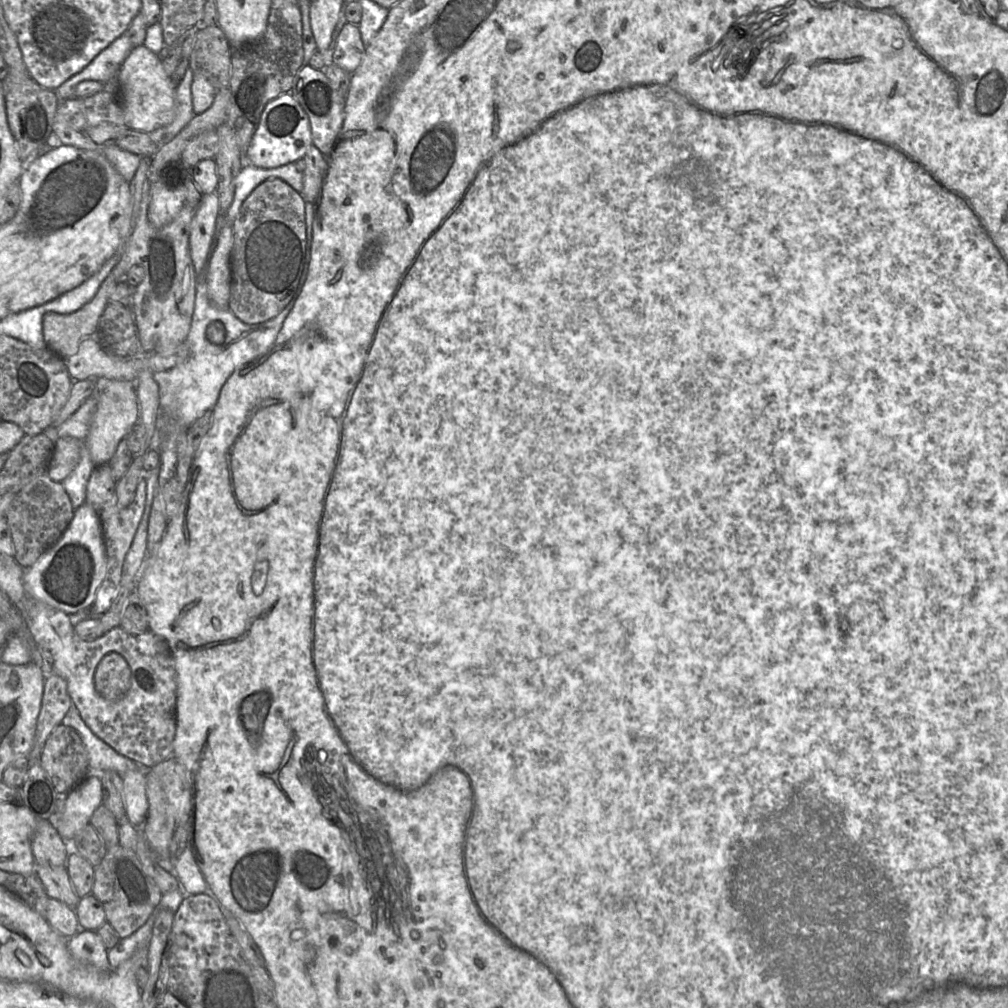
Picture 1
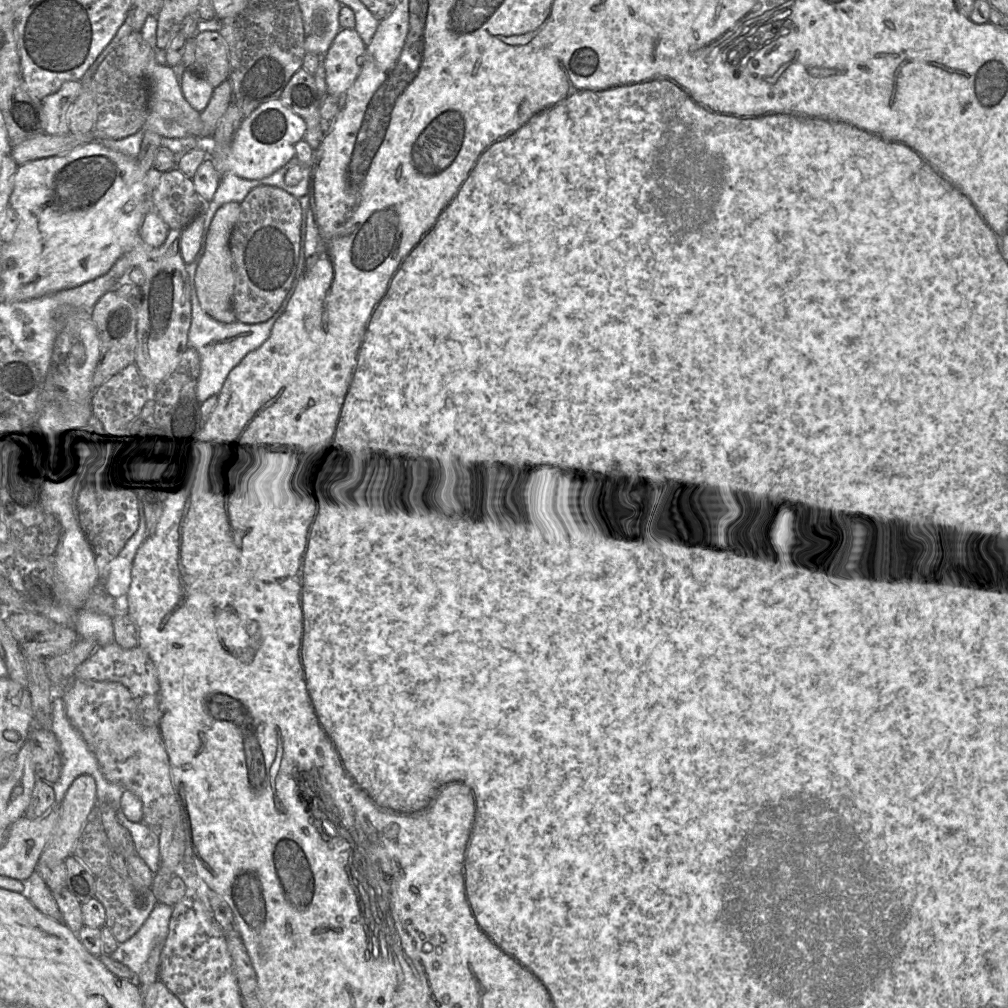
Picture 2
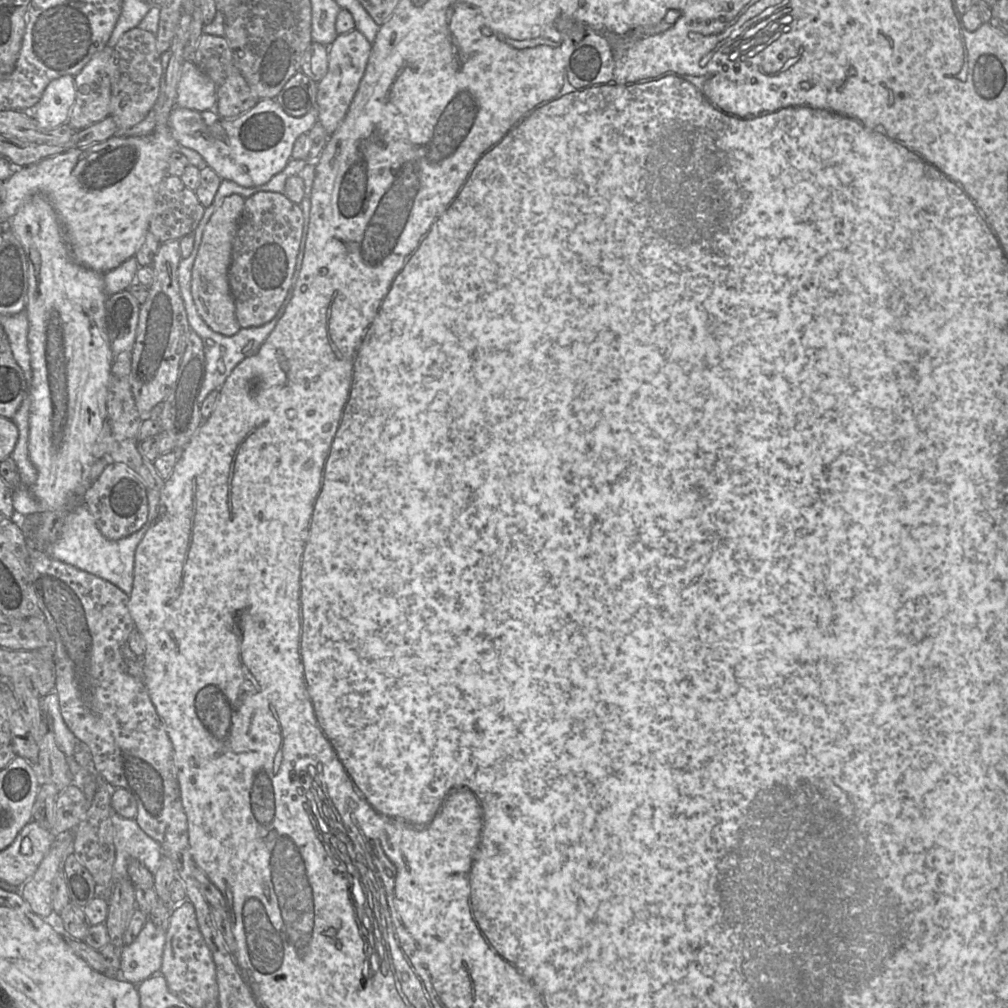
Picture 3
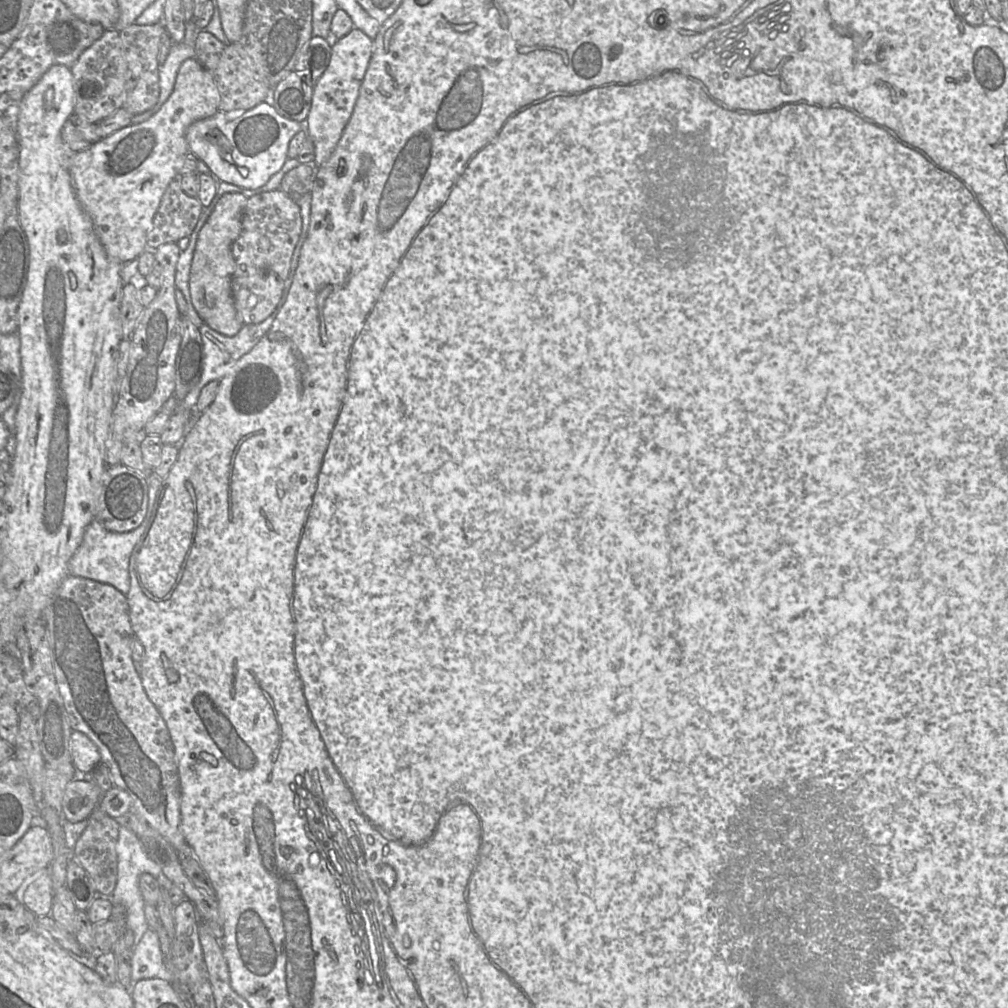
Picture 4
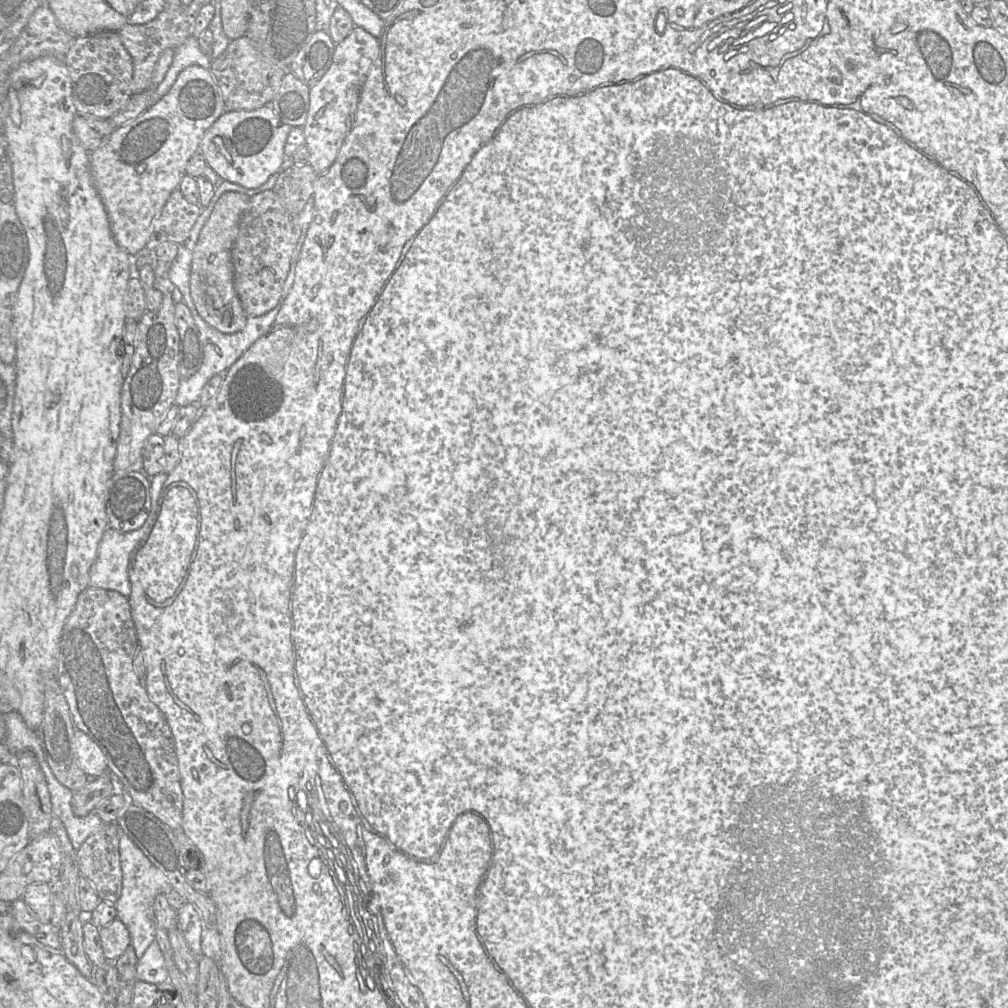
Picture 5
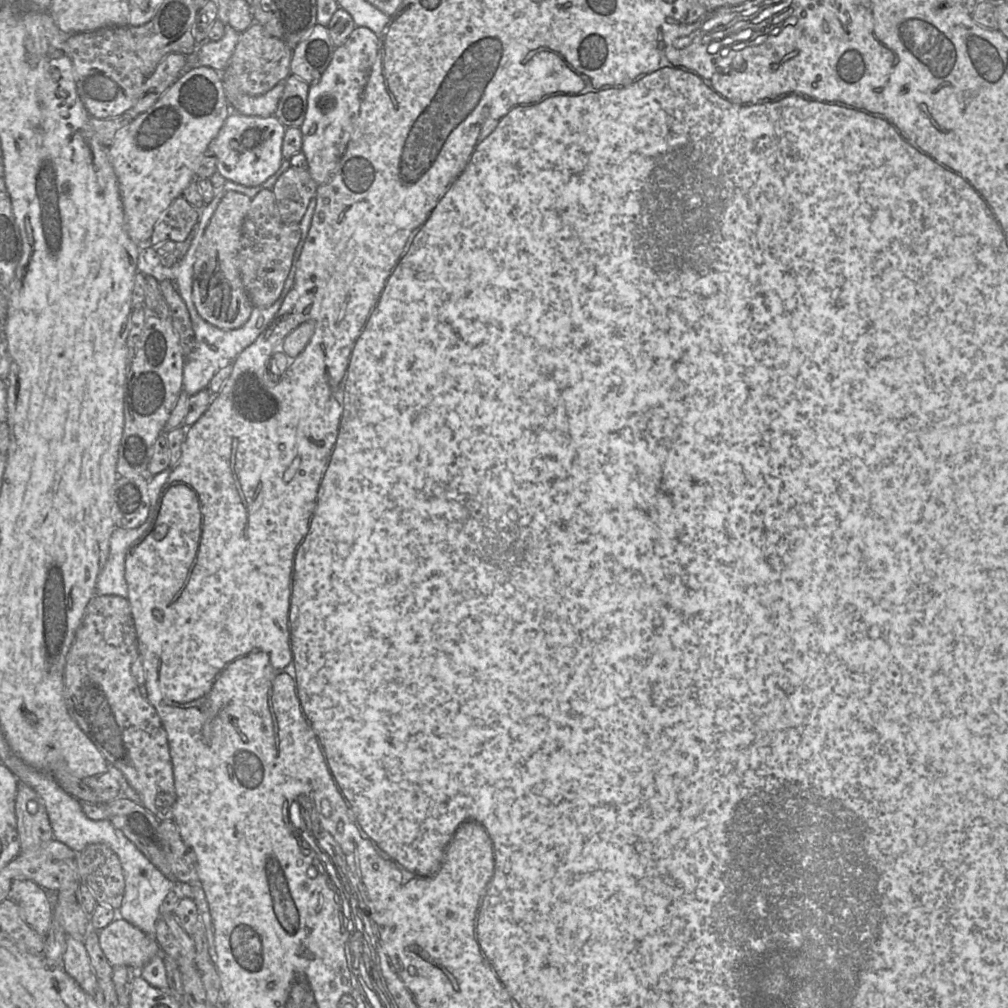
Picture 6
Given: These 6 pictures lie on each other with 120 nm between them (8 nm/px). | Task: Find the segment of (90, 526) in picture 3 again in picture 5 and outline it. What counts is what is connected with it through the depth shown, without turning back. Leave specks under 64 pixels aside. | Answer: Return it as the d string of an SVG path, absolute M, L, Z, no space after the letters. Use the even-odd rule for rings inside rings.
M151 520L132 532L121 532L107 528L100 541L97 556L89 570L89 586L114 590L128 598L131 585L128 566L131 553L144 540Z

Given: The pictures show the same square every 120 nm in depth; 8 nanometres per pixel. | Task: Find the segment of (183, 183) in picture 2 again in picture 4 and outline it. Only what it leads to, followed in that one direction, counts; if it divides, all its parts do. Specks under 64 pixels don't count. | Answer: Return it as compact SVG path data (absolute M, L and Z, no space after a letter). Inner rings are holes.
M178 179L170 182L161 199L159 208L154 216L152 226L147 235L147 249L155 251L166 243L177 243L193 232L203 206L197 197L188 196L182 189Z

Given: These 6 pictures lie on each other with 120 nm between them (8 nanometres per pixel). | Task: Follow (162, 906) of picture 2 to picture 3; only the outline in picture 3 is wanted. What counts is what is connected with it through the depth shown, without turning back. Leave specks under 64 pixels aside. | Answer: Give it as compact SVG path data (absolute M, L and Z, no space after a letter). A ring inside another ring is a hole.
M147 920L133 943L120 952L120 978L138 985L160 973L166 932Z

